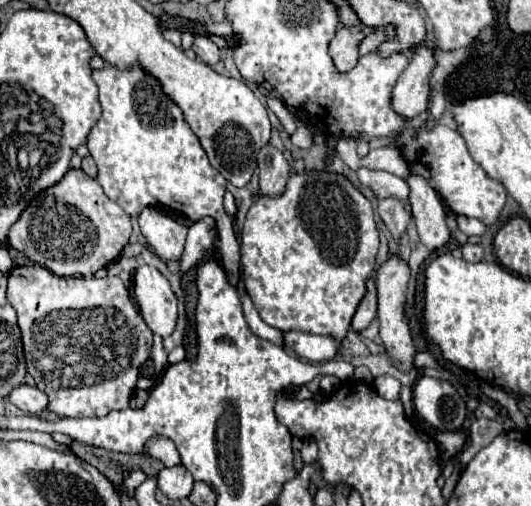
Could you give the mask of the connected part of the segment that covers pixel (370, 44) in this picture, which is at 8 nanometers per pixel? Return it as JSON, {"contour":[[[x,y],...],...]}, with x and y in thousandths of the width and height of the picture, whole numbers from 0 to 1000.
{"contour":[[[729,51],[729,55],[691,55],[687,53],[687,75],[680,79],[680,95],[672,95],[676,111],[699,103],[706,91],[714,91],[718,79],[740,75],[744,69],[744,55]]]}

